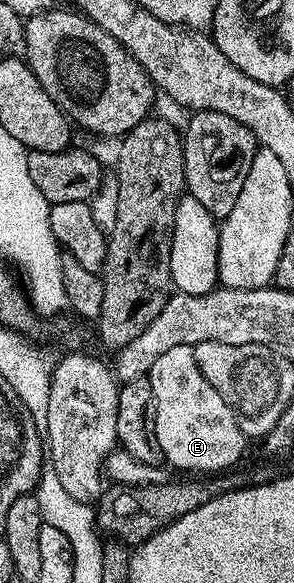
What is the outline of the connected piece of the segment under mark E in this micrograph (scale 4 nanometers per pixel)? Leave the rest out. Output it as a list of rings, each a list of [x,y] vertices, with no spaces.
[[[193,345],[174,346],[166,354],[158,354],[158,362],[150,366],[147,377],[161,457],[169,460],[167,463],[173,469],[188,472],[184,474],[220,474],[232,470],[244,452],[246,437],[231,406],[202,378],[202,370],[194,362]]]

